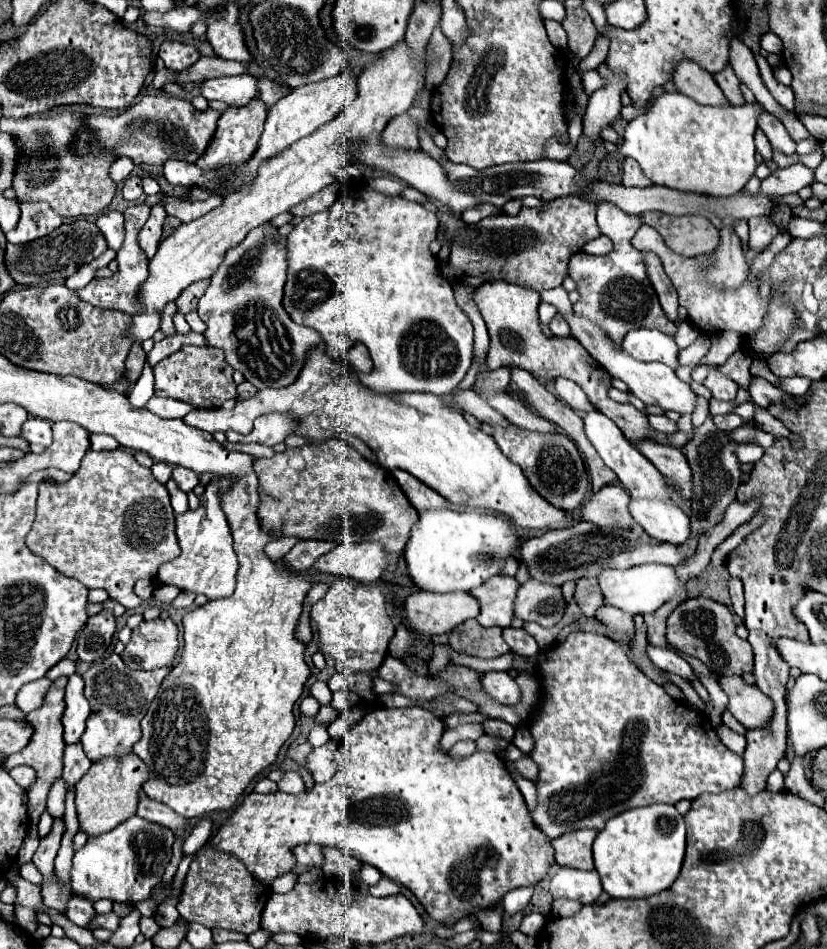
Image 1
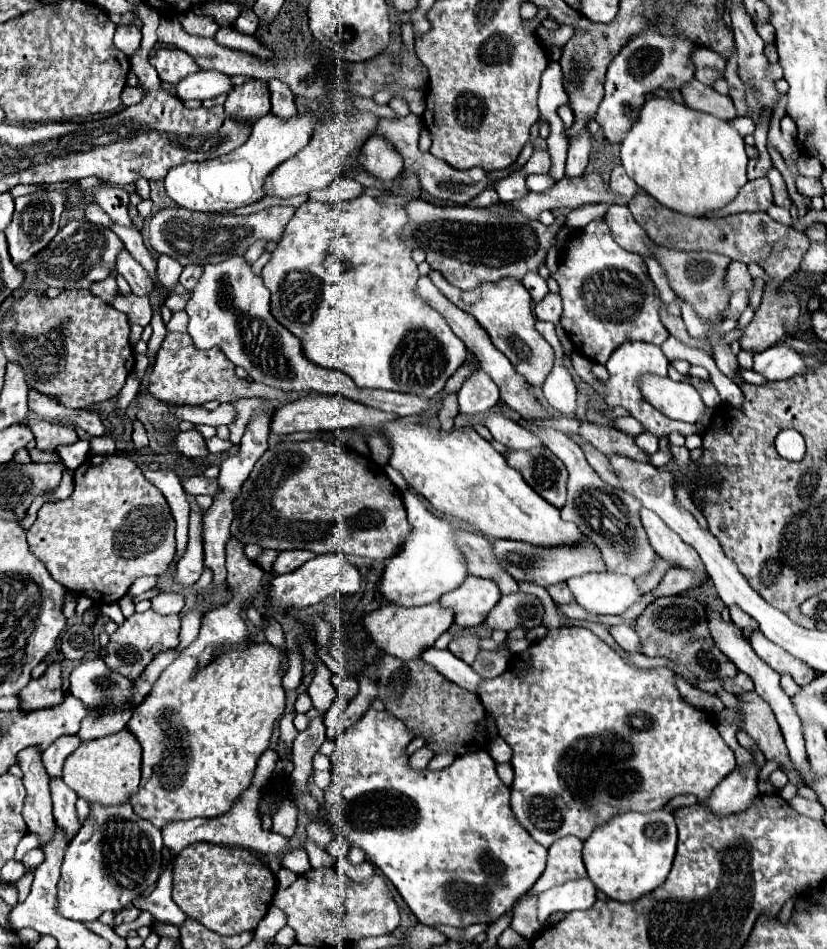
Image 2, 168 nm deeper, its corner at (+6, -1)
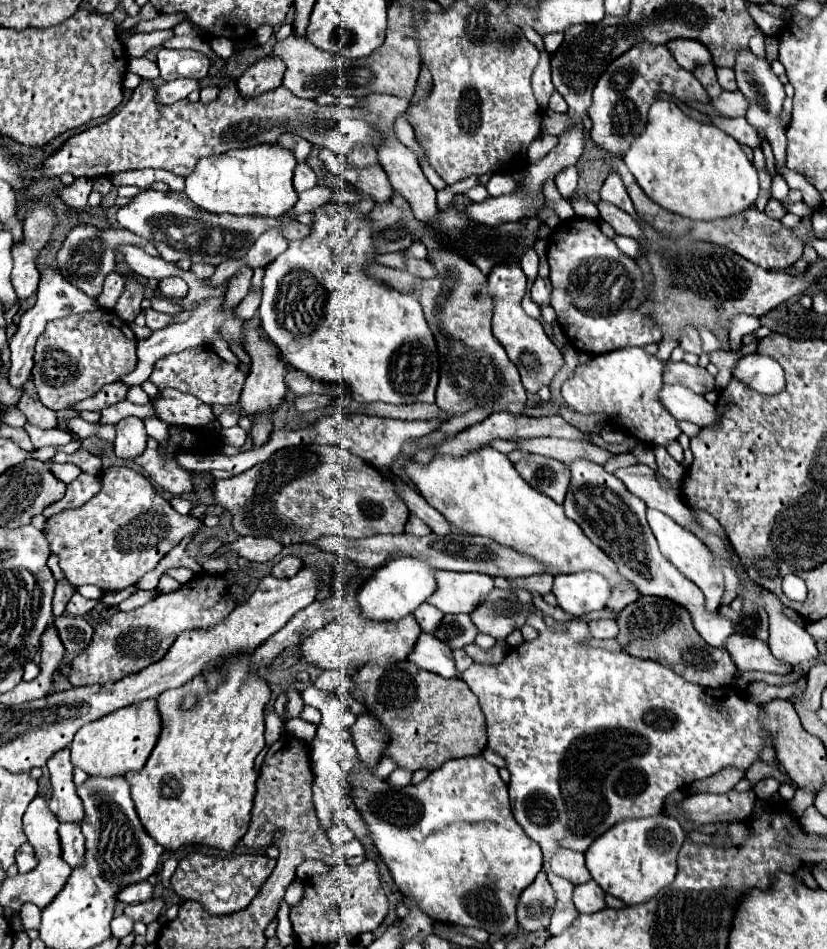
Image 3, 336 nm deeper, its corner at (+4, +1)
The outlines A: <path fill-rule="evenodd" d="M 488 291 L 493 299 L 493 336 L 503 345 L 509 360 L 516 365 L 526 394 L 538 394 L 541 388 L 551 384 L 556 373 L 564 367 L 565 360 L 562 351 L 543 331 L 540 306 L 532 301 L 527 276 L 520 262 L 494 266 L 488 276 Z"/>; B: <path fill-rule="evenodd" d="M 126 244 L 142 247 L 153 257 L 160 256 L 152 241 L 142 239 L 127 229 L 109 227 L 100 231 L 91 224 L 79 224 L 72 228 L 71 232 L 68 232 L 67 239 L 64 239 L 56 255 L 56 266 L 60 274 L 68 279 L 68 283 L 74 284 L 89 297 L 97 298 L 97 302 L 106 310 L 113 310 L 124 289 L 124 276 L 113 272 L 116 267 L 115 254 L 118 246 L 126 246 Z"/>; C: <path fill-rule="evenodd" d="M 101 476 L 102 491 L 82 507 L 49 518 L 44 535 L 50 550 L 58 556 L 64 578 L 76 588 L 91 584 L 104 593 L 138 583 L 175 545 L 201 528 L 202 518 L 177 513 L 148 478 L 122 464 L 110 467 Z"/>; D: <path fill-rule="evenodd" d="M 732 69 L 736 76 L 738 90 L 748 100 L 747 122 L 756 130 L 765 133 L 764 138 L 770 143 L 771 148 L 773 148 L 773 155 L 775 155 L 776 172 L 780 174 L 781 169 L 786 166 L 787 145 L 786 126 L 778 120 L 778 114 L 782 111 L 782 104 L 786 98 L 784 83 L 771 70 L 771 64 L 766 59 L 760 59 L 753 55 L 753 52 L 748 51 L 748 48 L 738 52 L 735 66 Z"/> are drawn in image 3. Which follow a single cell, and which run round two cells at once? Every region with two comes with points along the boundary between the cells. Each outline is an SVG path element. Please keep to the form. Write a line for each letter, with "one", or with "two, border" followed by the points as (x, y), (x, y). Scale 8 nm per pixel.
A: two, border (528, 288), (521, 299), (520, 306), (528, 316), (539, 320)
B: two, border (112, 272), (103, 280), (101, 292), (97, 298)
C: one
D: one

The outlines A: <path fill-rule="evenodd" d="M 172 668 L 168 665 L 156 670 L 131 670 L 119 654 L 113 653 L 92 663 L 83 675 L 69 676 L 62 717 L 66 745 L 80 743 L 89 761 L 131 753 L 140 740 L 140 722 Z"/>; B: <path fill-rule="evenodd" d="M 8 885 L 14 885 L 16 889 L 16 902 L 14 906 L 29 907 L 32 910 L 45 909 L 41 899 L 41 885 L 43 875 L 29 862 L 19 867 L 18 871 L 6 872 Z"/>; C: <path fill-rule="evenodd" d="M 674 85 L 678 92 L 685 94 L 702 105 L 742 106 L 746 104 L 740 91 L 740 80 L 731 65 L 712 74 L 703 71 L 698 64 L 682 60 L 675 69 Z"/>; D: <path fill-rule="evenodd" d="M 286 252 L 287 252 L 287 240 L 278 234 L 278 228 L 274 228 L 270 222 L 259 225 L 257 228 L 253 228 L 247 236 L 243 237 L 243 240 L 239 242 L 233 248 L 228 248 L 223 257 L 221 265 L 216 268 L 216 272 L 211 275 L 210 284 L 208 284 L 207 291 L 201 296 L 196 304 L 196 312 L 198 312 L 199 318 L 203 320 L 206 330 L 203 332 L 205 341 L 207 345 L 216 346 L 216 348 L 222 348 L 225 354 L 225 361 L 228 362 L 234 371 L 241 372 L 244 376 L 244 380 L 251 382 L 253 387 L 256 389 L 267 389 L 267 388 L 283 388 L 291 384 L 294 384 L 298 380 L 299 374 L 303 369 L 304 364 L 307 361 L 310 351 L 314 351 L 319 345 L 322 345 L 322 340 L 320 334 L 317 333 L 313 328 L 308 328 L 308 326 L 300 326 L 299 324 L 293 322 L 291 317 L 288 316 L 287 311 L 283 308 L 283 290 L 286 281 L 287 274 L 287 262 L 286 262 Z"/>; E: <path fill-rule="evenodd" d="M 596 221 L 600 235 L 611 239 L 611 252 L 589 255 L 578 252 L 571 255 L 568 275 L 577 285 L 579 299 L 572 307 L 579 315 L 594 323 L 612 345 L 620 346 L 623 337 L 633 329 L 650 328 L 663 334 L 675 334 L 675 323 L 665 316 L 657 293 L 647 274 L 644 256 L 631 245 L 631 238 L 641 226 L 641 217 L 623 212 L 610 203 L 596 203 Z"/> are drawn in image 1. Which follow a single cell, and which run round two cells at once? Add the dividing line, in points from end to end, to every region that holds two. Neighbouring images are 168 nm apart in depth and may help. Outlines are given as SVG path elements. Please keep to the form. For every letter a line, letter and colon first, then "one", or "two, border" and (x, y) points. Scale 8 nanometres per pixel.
A: two, border (82, 675), (83, 694), (89, 705), (89, 715), (80, 742)
B: two, border (16, 872), (24, 879), (40, 885)
C: two, border (712, 74), (714, 81), (730, 104)
D: one
E: one

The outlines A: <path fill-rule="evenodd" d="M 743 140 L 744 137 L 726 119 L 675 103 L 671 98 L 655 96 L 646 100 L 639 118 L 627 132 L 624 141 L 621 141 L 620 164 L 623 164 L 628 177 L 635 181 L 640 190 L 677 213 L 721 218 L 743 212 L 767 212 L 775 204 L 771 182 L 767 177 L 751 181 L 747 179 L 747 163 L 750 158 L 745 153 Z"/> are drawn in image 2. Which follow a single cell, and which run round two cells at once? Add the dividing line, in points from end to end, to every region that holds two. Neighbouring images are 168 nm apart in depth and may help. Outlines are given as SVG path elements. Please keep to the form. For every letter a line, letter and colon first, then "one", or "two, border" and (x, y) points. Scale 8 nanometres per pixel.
A: two, border (748, 180), (723, 208), (709, 211), (703, 215)

